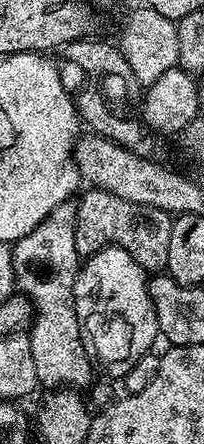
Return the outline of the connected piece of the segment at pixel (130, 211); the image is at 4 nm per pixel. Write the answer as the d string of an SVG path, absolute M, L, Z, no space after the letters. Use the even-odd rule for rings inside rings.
M89 187L87 191L76 204L74 246L81 258L93 256L103 248L121 248L130 254L130 258L134 258L134 262L138 262L138 266L144 268L145 273L163 273L170 258L173 213L142 206L138 202L126 202L126 198L118 198L118 194L110 194L101 188Z

